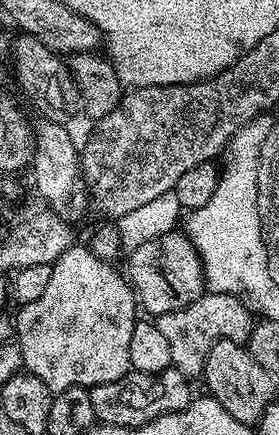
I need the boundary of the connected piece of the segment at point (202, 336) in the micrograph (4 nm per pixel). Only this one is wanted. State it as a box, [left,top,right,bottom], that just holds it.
[157,292,253,380]

